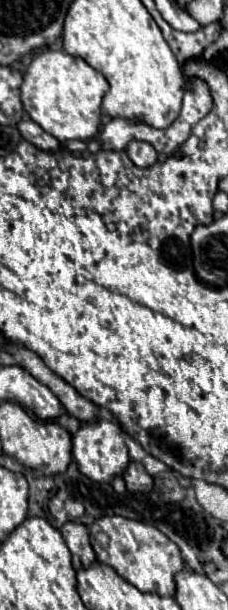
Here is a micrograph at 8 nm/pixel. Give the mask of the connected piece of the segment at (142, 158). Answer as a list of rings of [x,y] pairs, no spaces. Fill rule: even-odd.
[[[138,140],[128,142],[126,154],[128,154],[128,158],[132,158],[132,162],[134,162],[136,166],[140,166],[140,168],[152,166],[152,162],[156,162],[156,158],[158,158],[158,154],[156,154],[156,150],[154,150],[152,144],[148,144],[148,142],[138,142]]]

